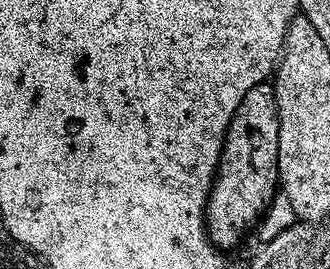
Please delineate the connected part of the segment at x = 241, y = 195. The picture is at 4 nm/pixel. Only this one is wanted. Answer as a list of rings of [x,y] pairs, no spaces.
[[[262,81],[250,89],[247,97],[239,101],[239,109],[231,117],[229,128],[225,130],[225,143],[217,158],[215,174],[207,191],[203,206],[203,227],[207,239],[213,247],[233,247],[249,230],[258,226],[259,220],[268,212],[270,205],[279,195],[277,178],[277,154],[279,153],[279,113],[275,105],[273,88]]]

